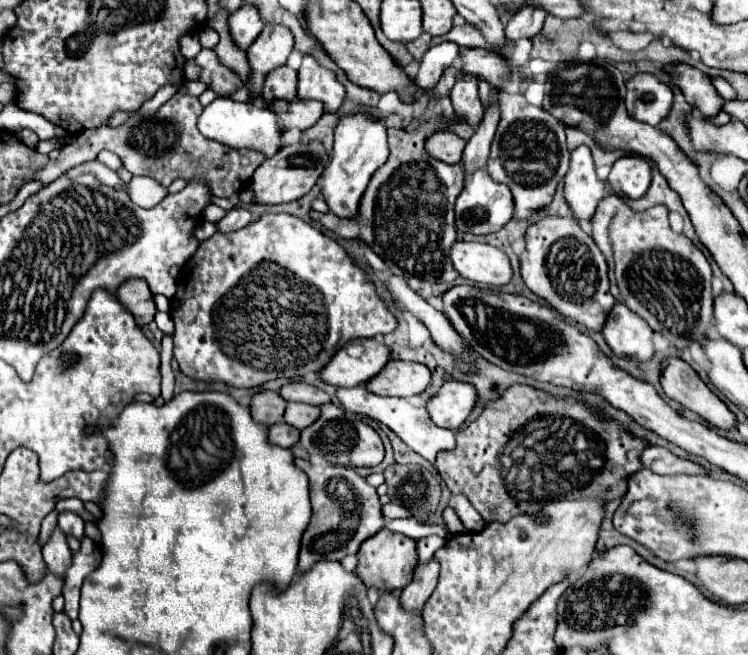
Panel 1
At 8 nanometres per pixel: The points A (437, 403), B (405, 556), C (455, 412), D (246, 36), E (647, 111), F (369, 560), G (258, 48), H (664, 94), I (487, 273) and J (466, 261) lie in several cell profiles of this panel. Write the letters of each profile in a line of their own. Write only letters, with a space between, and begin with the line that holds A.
A C
B F
D
E H
G
I J

